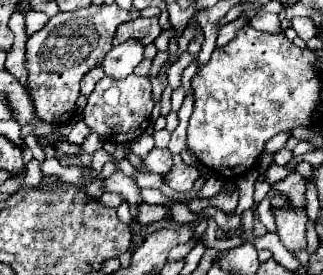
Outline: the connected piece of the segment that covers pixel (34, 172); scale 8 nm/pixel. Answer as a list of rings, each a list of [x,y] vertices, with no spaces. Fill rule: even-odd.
[[[32,159],[26,166],[26,174],[24,176],[24,183],[22,187],[18,191],[21,191],[25,188],[34,188],[37,187],[40,181],[43,178],[43,174],[40,169],[41,163],[36,160]]]

